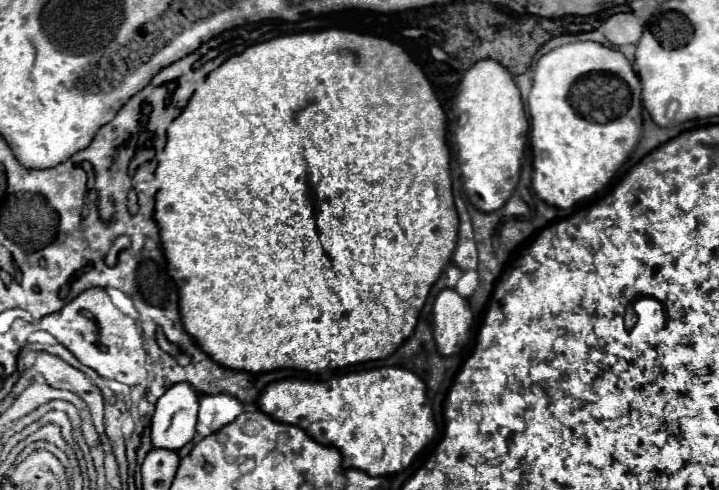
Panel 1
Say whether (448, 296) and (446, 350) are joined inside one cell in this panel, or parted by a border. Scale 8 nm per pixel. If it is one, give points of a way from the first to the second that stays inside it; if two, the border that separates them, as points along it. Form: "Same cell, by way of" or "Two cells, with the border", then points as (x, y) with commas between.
Same cell, by way of (449, 323)

